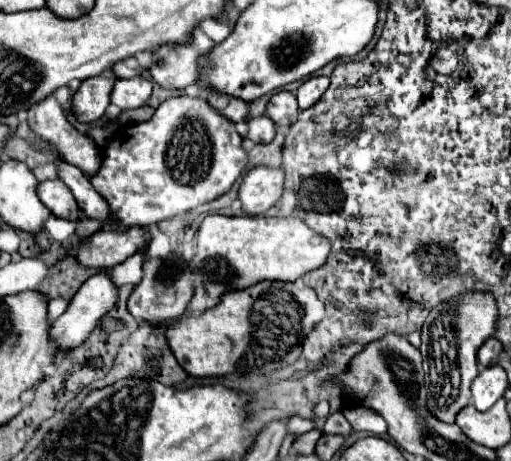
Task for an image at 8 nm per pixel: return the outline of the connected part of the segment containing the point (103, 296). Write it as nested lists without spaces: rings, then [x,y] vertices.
[[[104,272],[86,280],[82,284],[82,288],[78,290],[78,294],[70,300],[66,312],[50,328],[50,340],[54,340],[56,348],[68,352],[68,350],[74,350],[78,344],[82,344],[90,336],[90,332],[96,328],[100,318],[116,304],[116,294],[118,294],[118,290],[112,286],[112,278]]]

